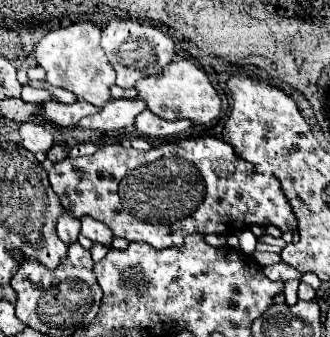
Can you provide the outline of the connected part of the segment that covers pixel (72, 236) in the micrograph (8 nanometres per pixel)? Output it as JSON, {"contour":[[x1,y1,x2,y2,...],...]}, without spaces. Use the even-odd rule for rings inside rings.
{"contour":[[64,210,56,222,56,230,60,240,64,240,64,244,68,242,76,242,78,234,80,234,80,220,76,220,74,216,70,216,68,210]]}

